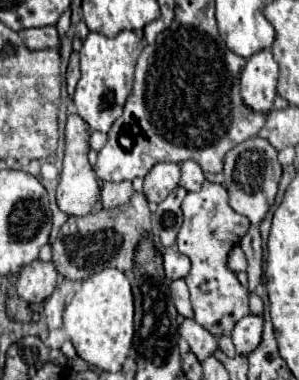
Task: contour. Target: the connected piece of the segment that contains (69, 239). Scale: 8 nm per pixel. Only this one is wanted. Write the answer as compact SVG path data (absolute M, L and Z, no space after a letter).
M135 192L125 206L117 210L99 210L87 216L71 216L53 242L53 264L69 280L85 280L103 268L135 266L133 252L143 234L151 230L151 210L143 192Z

